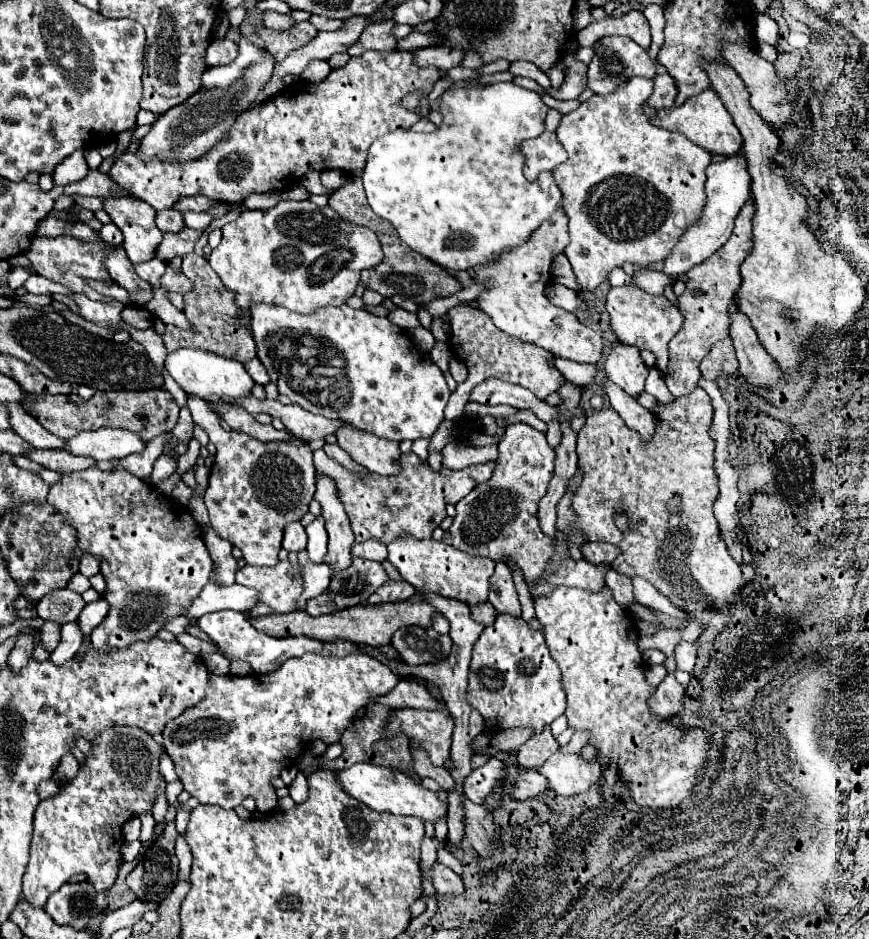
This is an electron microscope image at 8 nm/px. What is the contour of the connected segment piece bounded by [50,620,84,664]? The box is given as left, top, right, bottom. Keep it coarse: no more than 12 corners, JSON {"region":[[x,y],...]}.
{"region":[[76,622],[60,628],[62,640],[50,660],[64,664],[82,646],[82,630]]}

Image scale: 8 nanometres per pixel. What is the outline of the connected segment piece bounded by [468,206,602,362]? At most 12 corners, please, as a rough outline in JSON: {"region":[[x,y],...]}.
{"region":[[564,208],[518,250],[468,270],[506,334],[598,362],[602,336],[548,302],[568,244]]}

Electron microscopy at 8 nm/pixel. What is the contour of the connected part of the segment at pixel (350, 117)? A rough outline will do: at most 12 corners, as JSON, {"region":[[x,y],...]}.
{"region":[[352,56],[242,112],[204,158],[122,154],[108,176],[154,210],[240,204],[308,168],[360,174],[440,72]]}

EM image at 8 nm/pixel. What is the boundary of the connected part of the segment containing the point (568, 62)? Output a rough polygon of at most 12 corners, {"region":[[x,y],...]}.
{"region":[[568,52],[563,62],[569,71],[560,90],[548,94],[574,100],[586,90],[588,66]]}

